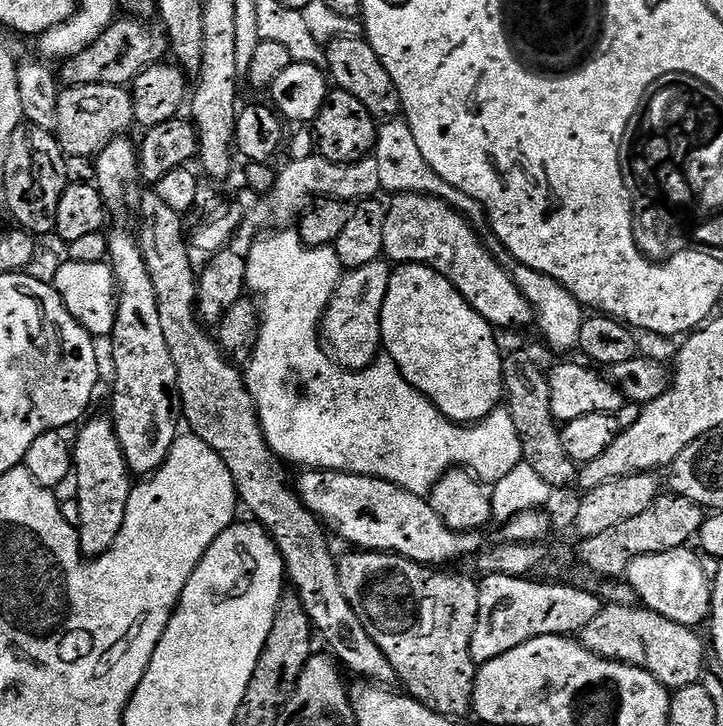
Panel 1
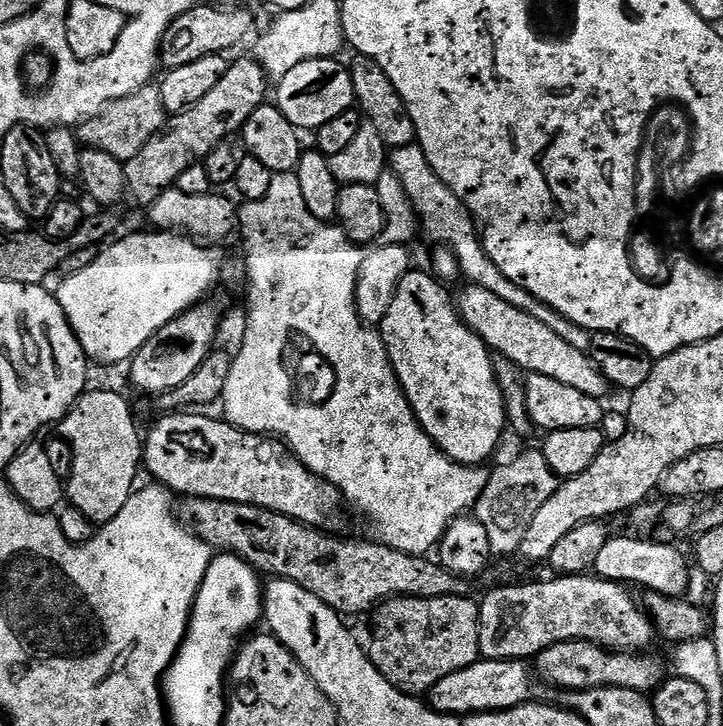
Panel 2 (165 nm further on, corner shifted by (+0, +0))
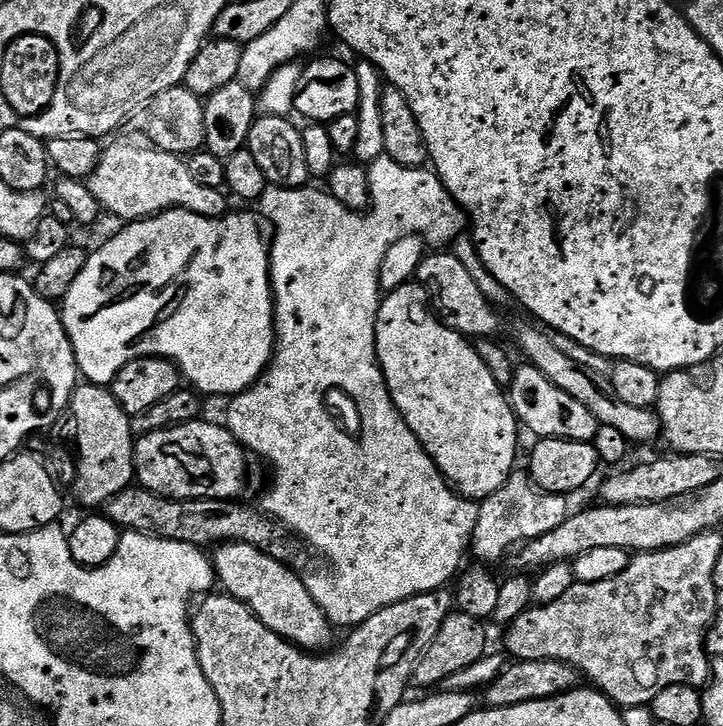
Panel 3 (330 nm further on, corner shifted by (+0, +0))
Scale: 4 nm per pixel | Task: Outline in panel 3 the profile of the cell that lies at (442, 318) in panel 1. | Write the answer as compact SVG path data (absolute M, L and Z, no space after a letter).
M419 282L404 284L398 290L387 293L381 299L380 309L376 315L376 357L380 360L380 368L384 372L384 381L392 395L394 406L404 415L404 420L410 426L410 430L416 435L418 442L426 450L426 454L430 454L430 458L440 468L440 473L442 473L445 480L460 495L467 496L473 502L483 502L490 494L494 494L502 487L514 474L515 468L512 467L516 464L516 428L518 429L518 421L515 412L512 411L512 405L505 389L494 378L494 374L490 374L486 362L482 362L482 358L476 353L473 341L467 336L461 336L454 329L447 328L443 320L425 303L428 299L428 291Z

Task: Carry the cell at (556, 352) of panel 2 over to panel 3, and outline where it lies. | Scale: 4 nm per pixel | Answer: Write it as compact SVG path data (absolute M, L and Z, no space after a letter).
M436 250L425 255L416 271L416 280L428 291L431 307L447 328L469 338L492 338L497 335L495 332L500 328L497 305L488 299L470 270L466 270L466 266L462 266L451 251Z

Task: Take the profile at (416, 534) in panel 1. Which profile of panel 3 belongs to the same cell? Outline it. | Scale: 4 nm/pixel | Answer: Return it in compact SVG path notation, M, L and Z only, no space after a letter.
M207 418L191 420L185 424L174 424L171 428L157 428L155 432L139 437L136 441L136 474L135 479L139 487L148 488L152 492L158 493L159 496L168 496L172 500L235 500L241 494L244 488L244 479L248 476L248 459L249 453L243 444L236 440L236 435L229 430L223 423L211 424Z

